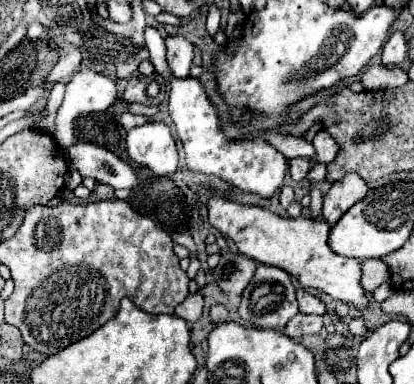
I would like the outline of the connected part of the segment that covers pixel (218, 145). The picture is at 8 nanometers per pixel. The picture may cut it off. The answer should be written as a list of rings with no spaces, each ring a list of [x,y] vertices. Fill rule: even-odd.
[[[155,28],[145,30],[145,42],[151,52],[151,64],[155,70],[165,76],[171,82],[171,94],[169,94],[169,114],[177,126],[177,134],[183,142],[185,150],[185,162],[189,170],[205,172],[205,174],[215,174],[221,176],[223,180],[231,182],[243,192],[253,192],[263,198],[273,196],[273,192],[283,186],[283,176],[285,176],[285,156],[277,152],[269,142],[265,140],[243,140],[243,142],[227,142],[225,134],[221,130],[217,110],[209,104],[207,94],[203,90],[203,84],[197,78],[185,78],[179,80],[167,70],[167,62],[163,58],[165,46],[163,38]]]

